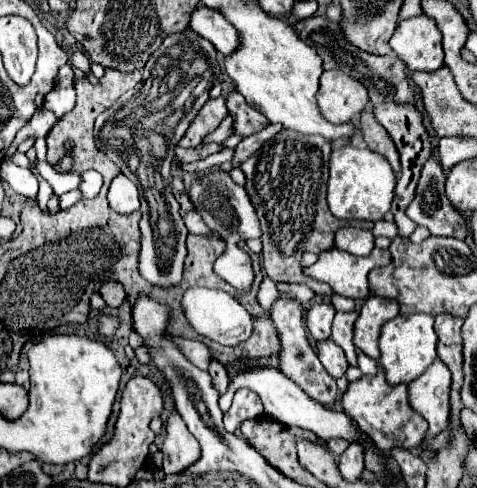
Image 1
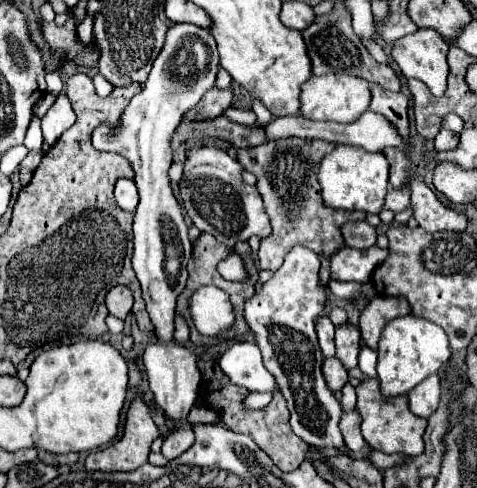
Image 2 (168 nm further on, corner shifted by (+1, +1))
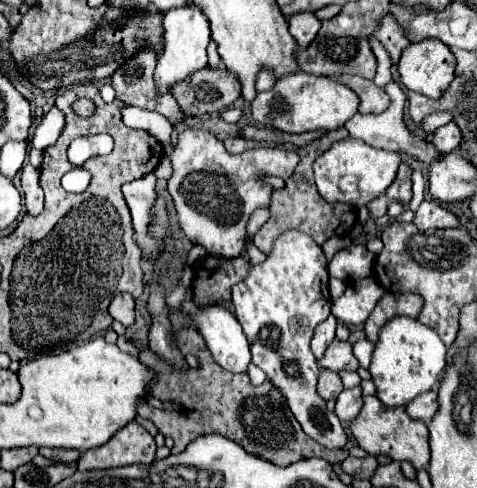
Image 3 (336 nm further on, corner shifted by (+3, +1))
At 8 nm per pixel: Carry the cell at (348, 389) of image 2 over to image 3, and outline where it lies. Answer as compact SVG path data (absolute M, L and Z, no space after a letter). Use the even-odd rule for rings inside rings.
M329 315L323 323L317 325L315 335L313 335L313 341L311 341L311 351L315 353L317 359L321 359L325 355L327 347L335 339L335 325L337 325L337 321L335 321L333 315Z

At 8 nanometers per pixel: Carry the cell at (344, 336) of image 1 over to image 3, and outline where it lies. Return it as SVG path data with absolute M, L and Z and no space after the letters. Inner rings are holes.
M335 339L329 345L325 357L319 359L317 363L319 363L319 367L331 369L331 371L343 371L343 369L357 371L357 367L359 367L357 357L353 355L353 345L349 341L339 341L339 339Z

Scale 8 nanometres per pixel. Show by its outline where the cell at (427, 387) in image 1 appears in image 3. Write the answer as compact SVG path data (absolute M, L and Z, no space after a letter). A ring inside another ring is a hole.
M431 389L431 391L425 391L423 395L417 395L407 407L405 411L413 417L413 419L419 419L423 423L427 423L435 411L439 409L439 403L437 403L437 393Z

